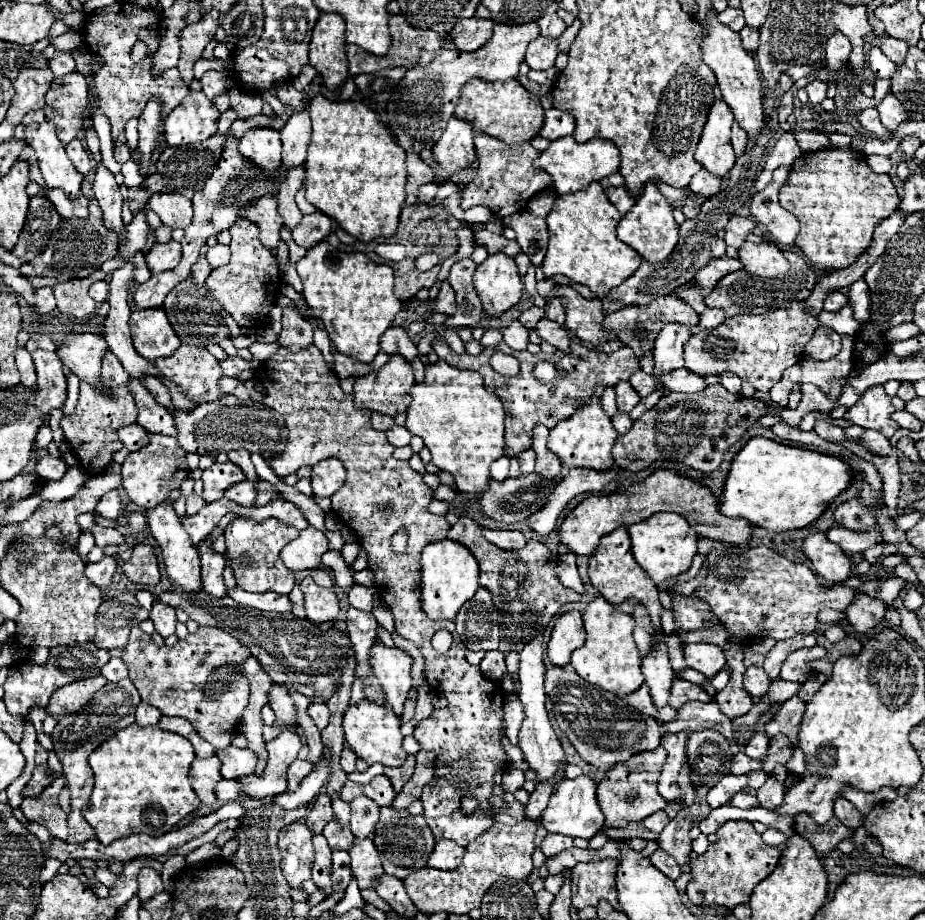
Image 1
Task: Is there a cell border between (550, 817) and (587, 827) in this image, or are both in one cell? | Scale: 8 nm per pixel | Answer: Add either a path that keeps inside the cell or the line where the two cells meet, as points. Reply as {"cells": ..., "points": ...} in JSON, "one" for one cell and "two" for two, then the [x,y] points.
{"cells":"one","points":[[561,819]]}

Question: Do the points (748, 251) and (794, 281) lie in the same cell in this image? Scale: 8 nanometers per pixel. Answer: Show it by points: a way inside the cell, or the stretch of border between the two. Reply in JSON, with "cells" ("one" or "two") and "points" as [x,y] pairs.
{"cells":"two","points":[[743,269],[749,272],[749,274],[763,278],[786,276],[790,264],[784,252]]}

